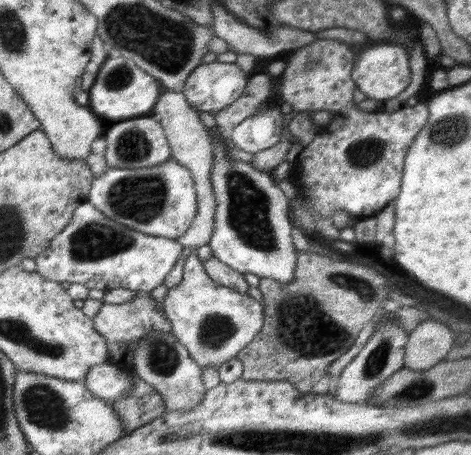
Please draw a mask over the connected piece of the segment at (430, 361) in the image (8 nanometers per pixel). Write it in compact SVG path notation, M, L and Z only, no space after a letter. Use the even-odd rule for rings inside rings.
M434 320L418 322L416 328L407 335L404 367L414 372L426 372L438 362L455 344L455 334L447 326Z

